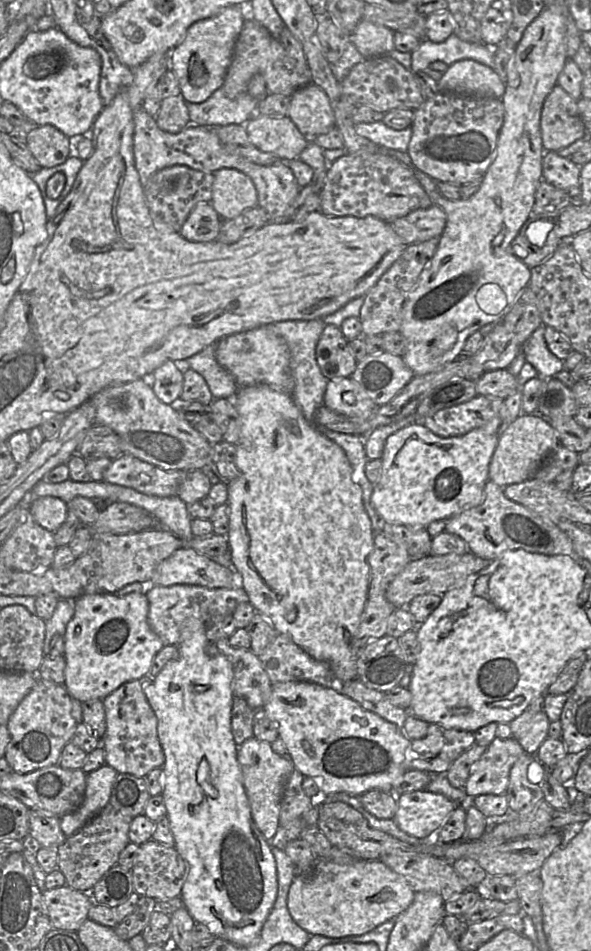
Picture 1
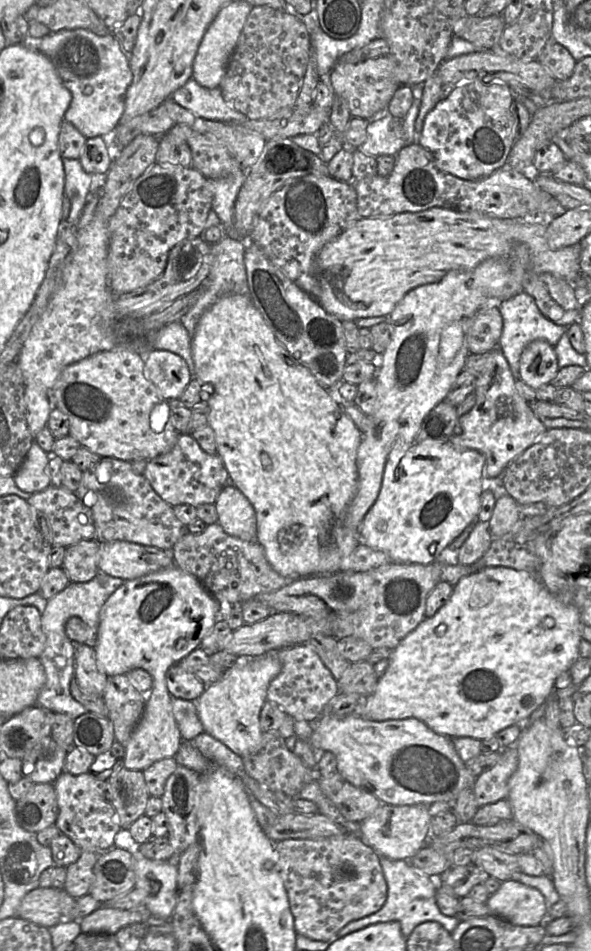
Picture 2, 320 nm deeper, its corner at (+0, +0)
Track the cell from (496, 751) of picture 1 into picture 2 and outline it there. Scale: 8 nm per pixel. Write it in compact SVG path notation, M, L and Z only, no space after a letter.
M515 745L501 749L496 765L474 780L473 792L477 807L507 800L508 781L517 767L518 752Z

